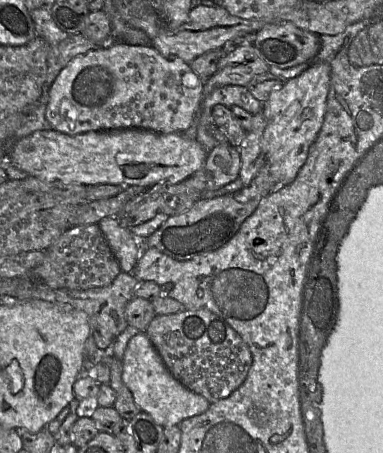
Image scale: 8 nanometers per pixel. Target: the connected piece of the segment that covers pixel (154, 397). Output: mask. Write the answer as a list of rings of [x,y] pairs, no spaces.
[[[139,331],[130,339],[122,363],[123,382],[132,393],[135,403],[162,427],[178,425],[186,418],[200,415],[206,412],[211,404],[171,375],[145,331]]]

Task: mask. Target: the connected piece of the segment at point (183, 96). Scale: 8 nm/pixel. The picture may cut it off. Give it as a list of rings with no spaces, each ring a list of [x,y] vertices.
[[[119,41],[78,55],[61,69],[48,91],[45,116],[54,130],[68,135],[129,128],[165,134],[183,133],[190,127],[203,101],[203,81],[181,59],[168,59],[150,45]]]

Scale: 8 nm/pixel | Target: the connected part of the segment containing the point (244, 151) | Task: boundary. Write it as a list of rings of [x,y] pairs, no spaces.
[[[262,111],[253,115],[252,127],[247,131],[244,141],[239,146],[241,158],[239,177],[217,190],[204,190],[201,194],[201,199],[211,199],[231,194],[251,183],[258,171],[265,165],[263,135],[266,126],[267,120]]]

